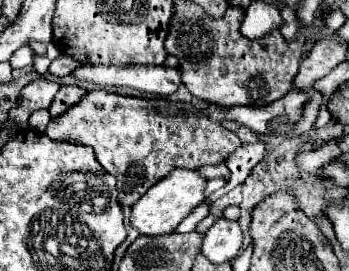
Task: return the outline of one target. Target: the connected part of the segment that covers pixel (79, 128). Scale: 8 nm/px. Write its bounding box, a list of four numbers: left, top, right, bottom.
[45,88,241,206]

